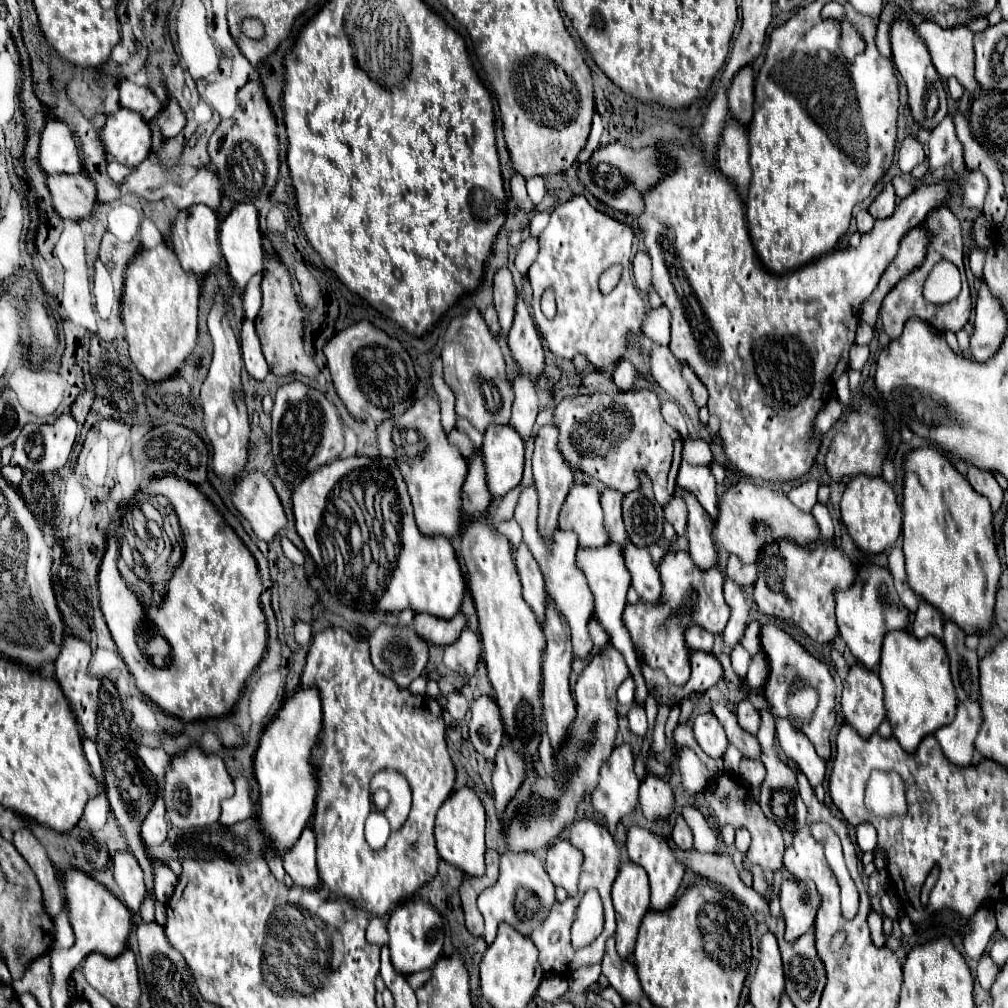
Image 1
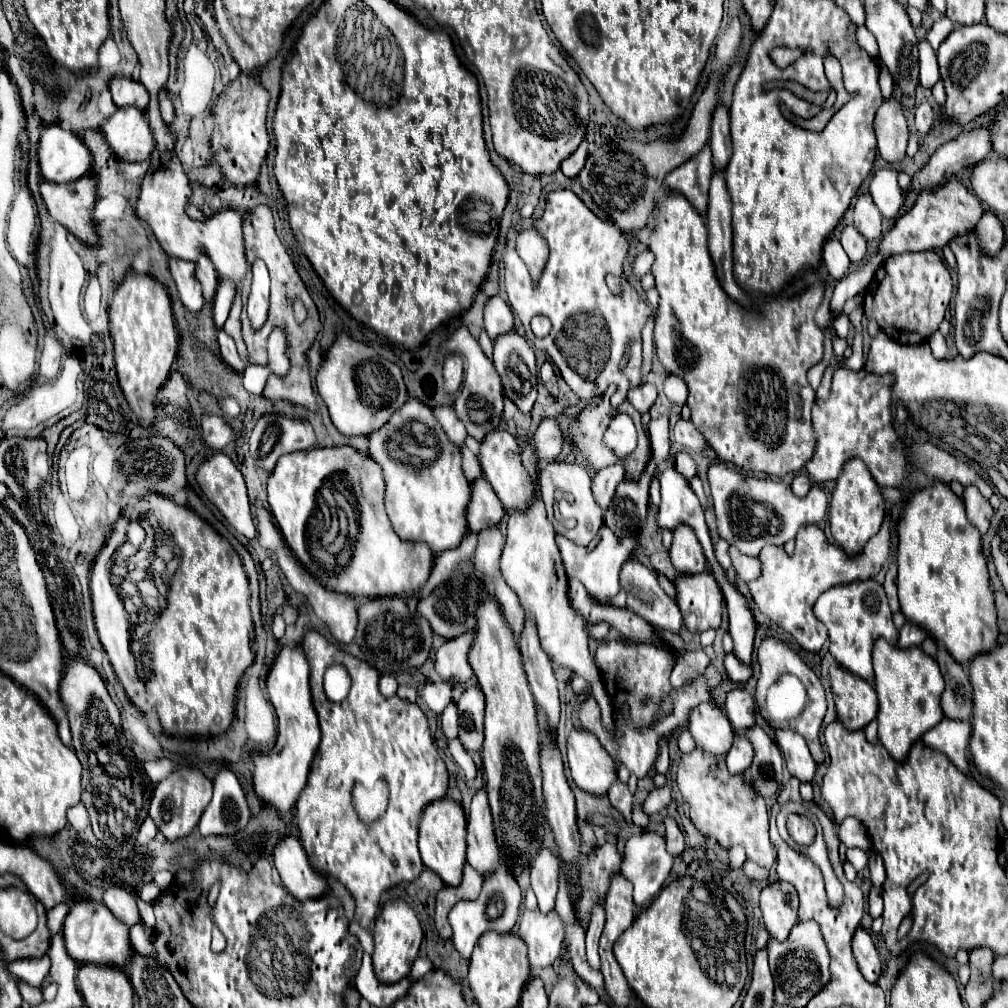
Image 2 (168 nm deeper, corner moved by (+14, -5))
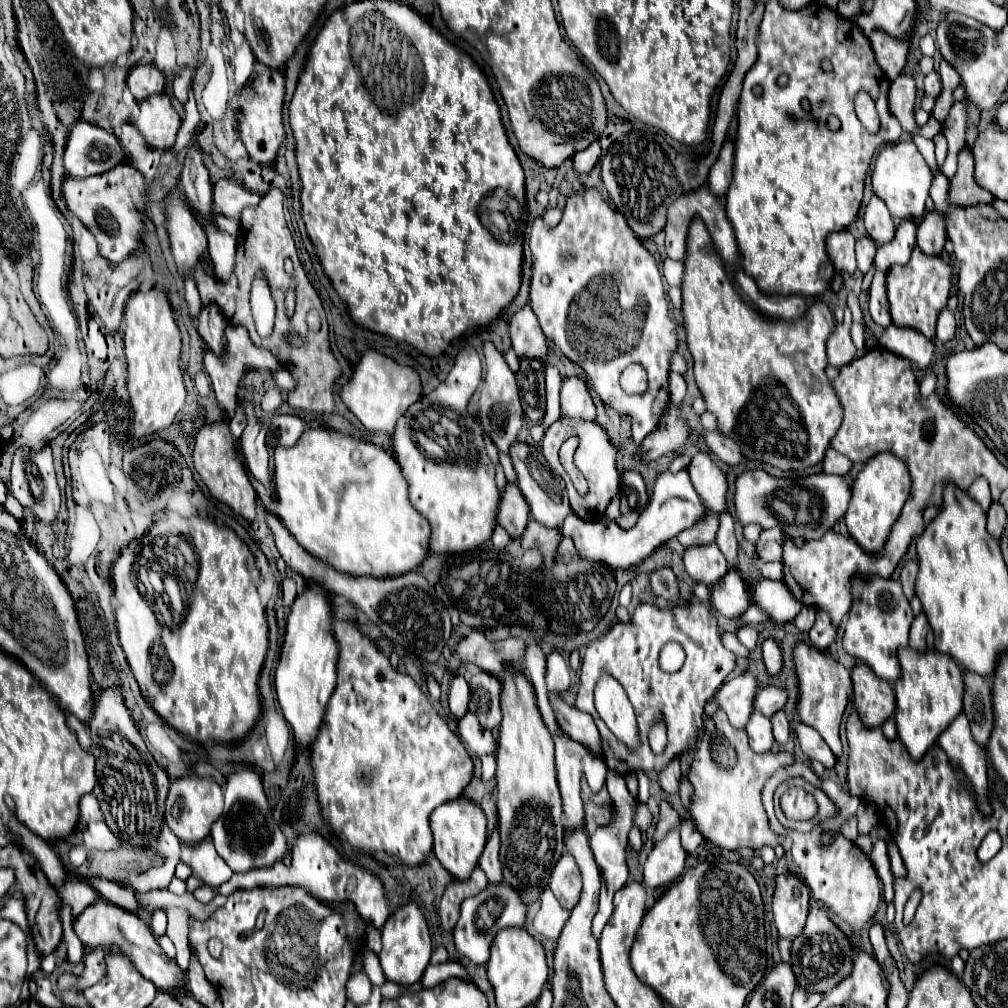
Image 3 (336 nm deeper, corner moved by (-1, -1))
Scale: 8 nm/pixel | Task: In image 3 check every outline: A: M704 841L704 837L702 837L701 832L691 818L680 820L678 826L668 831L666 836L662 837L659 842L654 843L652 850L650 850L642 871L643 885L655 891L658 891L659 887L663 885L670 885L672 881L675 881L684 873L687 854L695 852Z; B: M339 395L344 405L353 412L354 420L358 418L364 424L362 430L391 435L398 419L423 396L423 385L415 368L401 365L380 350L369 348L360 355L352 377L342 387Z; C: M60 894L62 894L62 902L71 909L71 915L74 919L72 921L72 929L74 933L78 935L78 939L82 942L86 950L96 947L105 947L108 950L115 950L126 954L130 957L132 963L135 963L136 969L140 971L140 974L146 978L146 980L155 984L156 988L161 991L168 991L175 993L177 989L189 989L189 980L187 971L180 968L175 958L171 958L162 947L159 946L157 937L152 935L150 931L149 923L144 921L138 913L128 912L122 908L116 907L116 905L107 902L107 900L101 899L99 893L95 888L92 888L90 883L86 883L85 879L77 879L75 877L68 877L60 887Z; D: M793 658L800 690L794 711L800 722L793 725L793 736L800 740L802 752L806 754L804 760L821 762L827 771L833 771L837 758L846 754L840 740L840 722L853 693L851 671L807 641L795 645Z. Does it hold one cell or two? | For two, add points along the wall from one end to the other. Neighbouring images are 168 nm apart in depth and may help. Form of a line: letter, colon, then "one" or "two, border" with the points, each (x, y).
A: two, border (678, 826), (680, 842), (687, 853)
B: one
C: two, border (100, 898), (88, 905), (74, 918)
D: two, border (800, 721), (812, 727), (837, 757)

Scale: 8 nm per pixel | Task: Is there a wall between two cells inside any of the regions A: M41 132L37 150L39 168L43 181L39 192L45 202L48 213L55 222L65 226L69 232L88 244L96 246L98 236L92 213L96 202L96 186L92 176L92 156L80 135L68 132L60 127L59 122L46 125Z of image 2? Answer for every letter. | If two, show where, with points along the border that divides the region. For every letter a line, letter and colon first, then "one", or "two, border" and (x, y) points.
A: two, border (90, 173), (88, 172), (66, 182), (43, 180)

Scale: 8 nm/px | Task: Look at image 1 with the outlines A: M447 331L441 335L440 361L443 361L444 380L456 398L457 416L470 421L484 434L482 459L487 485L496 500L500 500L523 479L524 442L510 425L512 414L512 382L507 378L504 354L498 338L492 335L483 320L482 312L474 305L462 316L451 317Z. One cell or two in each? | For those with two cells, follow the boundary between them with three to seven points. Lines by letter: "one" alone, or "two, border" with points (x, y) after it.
A: two, border (509, 424), (491, 424), (484, 433)

